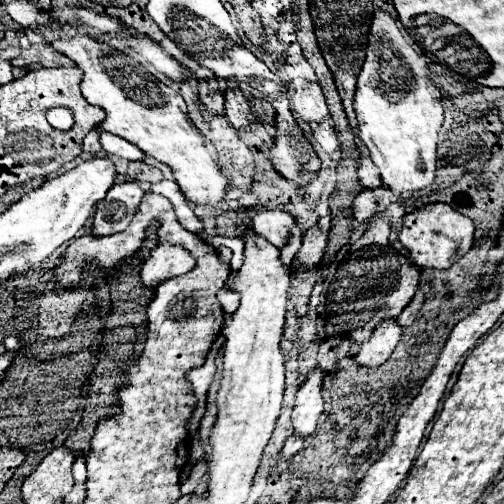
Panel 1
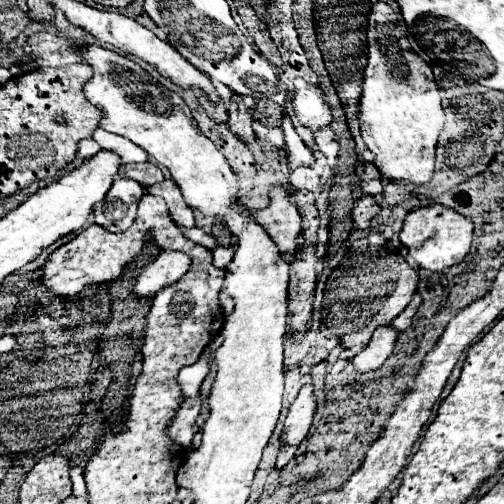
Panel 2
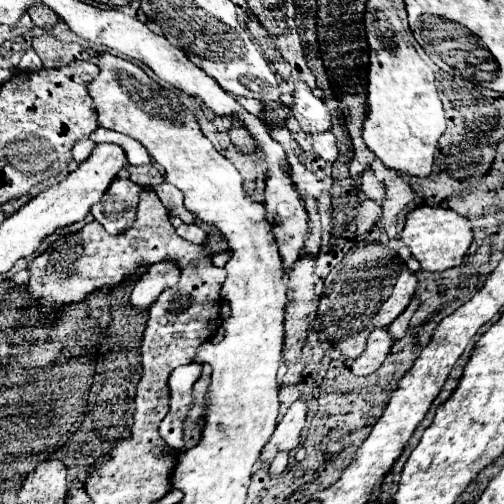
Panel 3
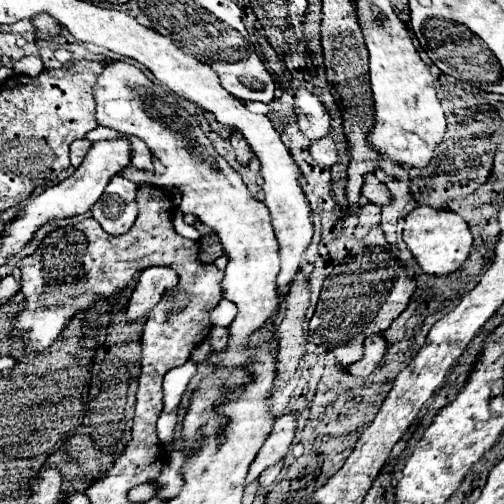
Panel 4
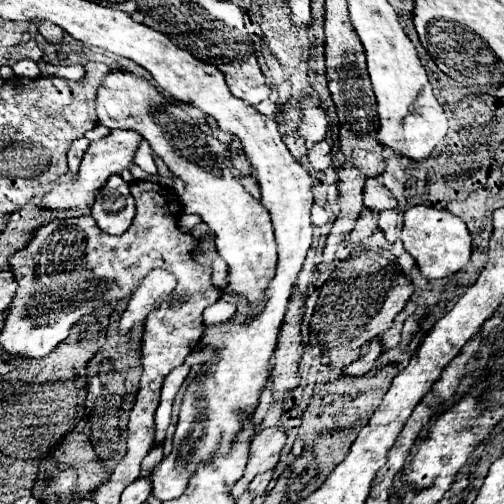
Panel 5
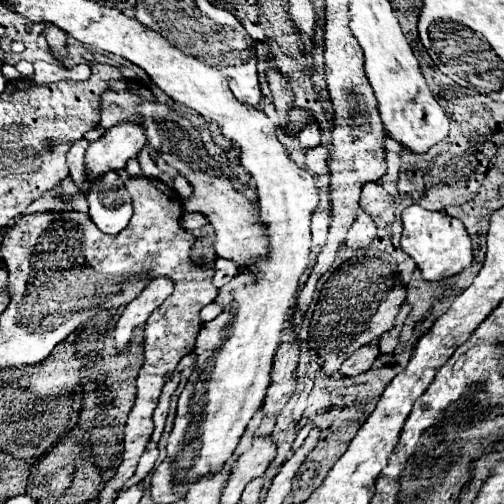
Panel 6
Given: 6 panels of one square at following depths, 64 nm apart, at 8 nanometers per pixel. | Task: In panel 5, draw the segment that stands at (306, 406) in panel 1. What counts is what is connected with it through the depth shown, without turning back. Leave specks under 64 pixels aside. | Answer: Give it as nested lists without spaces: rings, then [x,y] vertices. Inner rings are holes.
[[[280,426],[268,428],[254,436],[254,440],[250,444],[250,458],[248,458],[244,476],[232,488],[234,500],[238,500],[238,496],[242,496],[246,492],[246,488],[254,476],[258,476],[266,470],[272,470],[278,464],[284,442],[286,442],[286,434],[284,434],[284,428],[280,428]]]

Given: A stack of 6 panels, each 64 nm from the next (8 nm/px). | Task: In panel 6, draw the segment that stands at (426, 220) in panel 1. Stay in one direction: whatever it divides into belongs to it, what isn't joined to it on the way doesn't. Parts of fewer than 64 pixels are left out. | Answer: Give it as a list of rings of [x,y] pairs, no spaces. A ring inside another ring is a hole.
[[[412,204],[402,212],[402,224],[404,224],[404,232],[402,232],[400,246],[416,262],[424,280],[436,282],[442,278],[450,278],[472,264],[474,260],[472,240],[460,220],[448,214],[430,212],[418,204]]]

